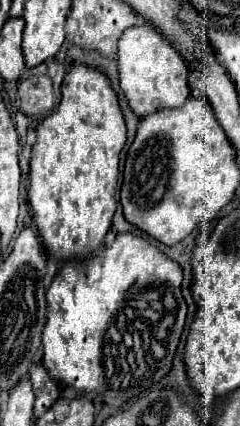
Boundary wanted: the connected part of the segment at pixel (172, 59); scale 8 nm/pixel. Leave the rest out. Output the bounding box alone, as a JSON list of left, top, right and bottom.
[118,26,190,118]

